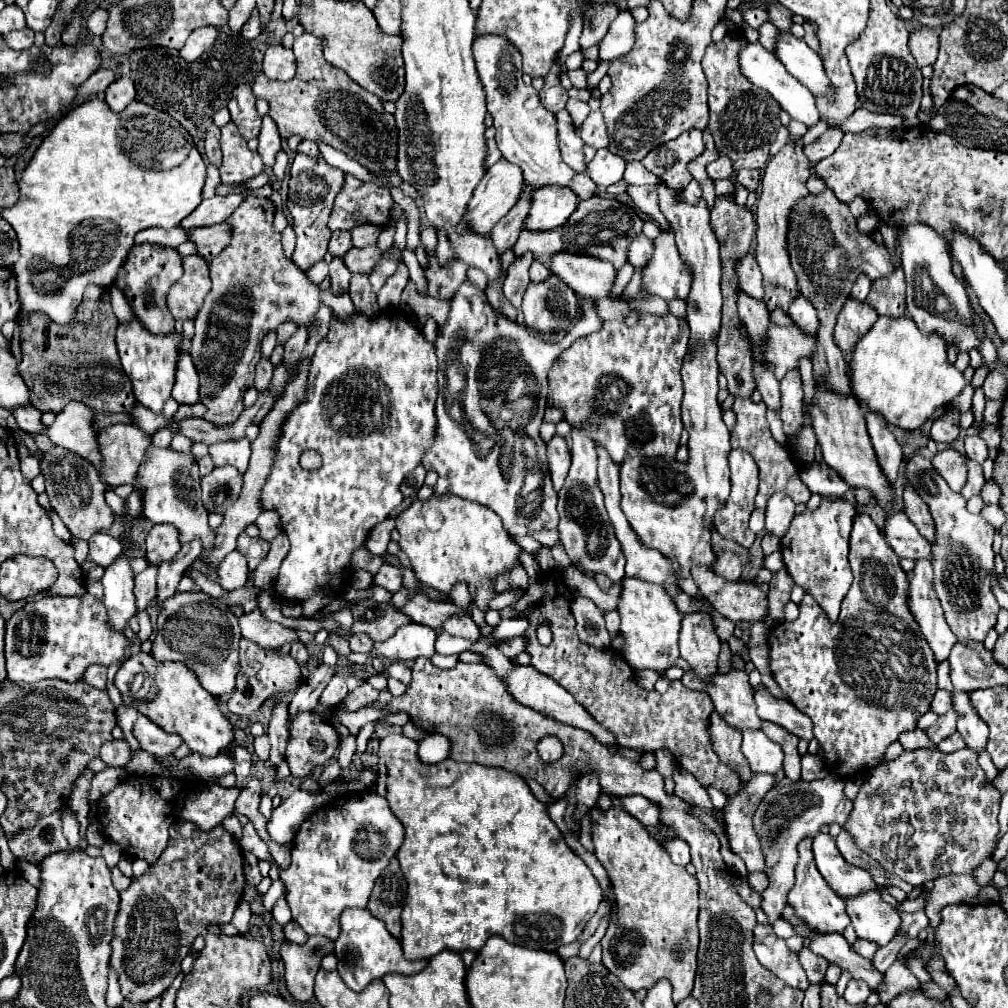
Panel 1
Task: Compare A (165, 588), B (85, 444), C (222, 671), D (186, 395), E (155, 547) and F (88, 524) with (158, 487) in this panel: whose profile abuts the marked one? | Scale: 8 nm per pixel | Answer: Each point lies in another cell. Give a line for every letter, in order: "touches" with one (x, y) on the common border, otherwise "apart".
A: touches (198, 540)
B: apart
C: apart
D: apart
E: touches (175, 527)
F: apart

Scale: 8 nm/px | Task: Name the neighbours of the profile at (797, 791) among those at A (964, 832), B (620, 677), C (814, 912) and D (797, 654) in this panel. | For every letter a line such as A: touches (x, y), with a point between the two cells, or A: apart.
A: touches (848, 813)
B: apart
C: touches (795, 866)
D: touches (837, 775)

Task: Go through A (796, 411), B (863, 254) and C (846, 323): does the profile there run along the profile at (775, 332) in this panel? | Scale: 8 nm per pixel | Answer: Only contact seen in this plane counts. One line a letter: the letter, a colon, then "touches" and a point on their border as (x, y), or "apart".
A: touches (787, 372)
B: touches (814, 345)
C: apart

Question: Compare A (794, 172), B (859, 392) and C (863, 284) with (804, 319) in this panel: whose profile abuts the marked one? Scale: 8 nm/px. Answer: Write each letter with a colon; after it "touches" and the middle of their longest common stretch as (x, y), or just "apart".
A: touches (792, 301)
B: apart
C: apart

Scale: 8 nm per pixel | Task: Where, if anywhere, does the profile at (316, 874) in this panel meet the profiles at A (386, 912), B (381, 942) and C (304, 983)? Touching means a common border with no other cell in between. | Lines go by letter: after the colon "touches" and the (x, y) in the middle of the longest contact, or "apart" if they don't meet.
A: touches (375, 881)
B: touches (340, 915)
C: touches (321, 935)

